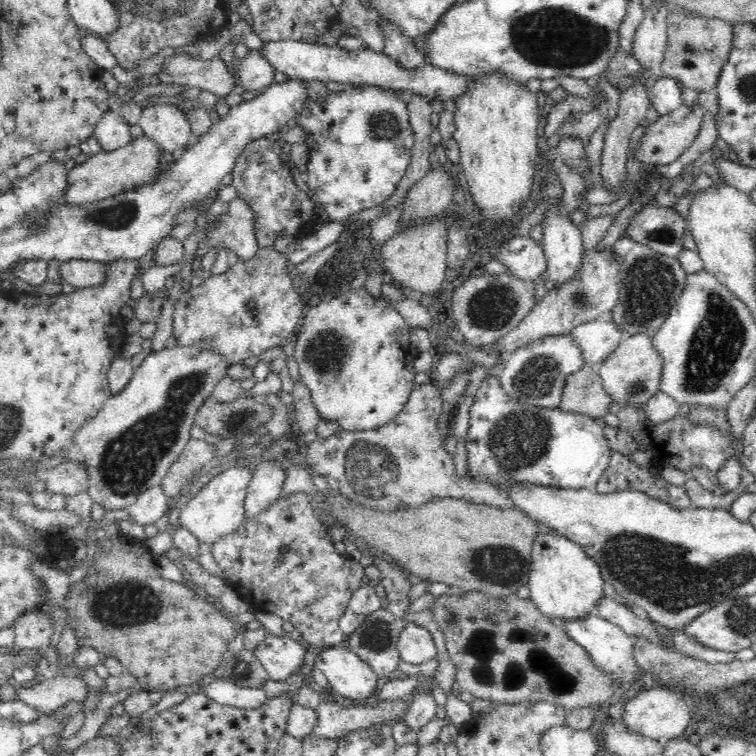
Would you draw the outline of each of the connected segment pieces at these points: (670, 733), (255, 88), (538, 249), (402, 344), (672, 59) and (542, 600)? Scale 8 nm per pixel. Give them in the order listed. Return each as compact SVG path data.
M650 688L639 691L624 706L621 720L628 731L655 741L671 741L684 735L690 724L690 705L676 691L666 688Z
M250 50L235 66L239 84L245 91L258 92L265 90L275 83L274 75L277 70L262 55L261 50Z
M530 236L511 237L498 249L494 254L494 259L501 261L505 267L506 272L513 273L514 276L525 277L526 280L536 280L542 277L547 272L547 258L543 249L538 242L535 242Z
M362 287L342 297L316 298L310 310L302 316L300 336L296 340L296 362L299 380L306 385L322 419L338 425L339 430L350 432L371 431L394 422L409 402L416 387L417 370L413 362L419 351L410 345L409 324L392 304L372 297Z
M676 6L667 19L666 60L659 73L698 92L715 92L722 69L730 60L734 44L734 24L721 17L704 17L693 9Z
M542 533L541 540L537 543L537 546L533 548L534 553L534 566L530 570L529 576L529 596L532 602L536 603L538 610L542 611L543 615L546 615L546 618L556 621L558 620L561 624L570 622L576 619L586 619L590 615L597 615L597 608L600 607L601 598L604 597L604 578L602 577L601 569L598 567L598 564L586 555L586 552L583 551L583 548L578 544L572 543L572 540L560 535L559 533Z

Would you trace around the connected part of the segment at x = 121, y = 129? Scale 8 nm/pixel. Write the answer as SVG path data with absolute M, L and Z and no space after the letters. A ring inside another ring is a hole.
M112 110L106 111L98 120L93 135L98 139L105 152L123 148L134 140L130 135L130 124L120 116L119 112Z

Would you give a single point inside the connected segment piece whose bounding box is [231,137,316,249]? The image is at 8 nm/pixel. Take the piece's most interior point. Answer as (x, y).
(261, 177)

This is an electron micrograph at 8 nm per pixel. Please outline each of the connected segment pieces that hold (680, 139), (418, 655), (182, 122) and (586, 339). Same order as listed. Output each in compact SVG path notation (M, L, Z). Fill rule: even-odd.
M697 102L693 106L682 105L674 112L666 114L666 116L659 116L648 127L644 128L644 136L642 136L637 150L637 157L640 162L643 162L648 167L657 165L670 165L678 160L679 156L686 152L686 148L690 147L692 142L698 136L698 130L704 122L704 114L706 109Z
M411 622L407 623L400 632L398 650L401 660L410 664L424 664L436 657L436 646L432 634Z
M150 104L143 109L139 125L168 155L186 148L191 138L191 124L176 105Z
M596 318L595 321L578 325L570 333L582 349L587 366L591 363L600 365L628 336L609 318Z

